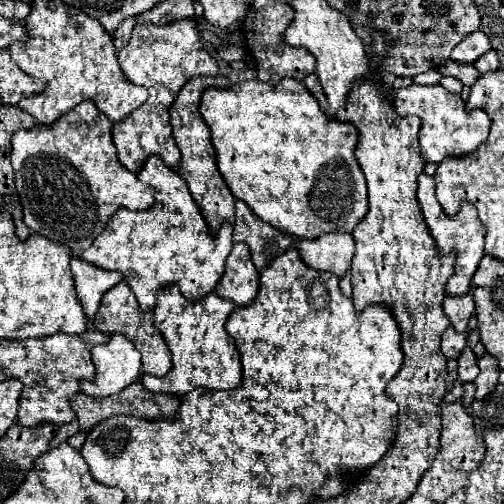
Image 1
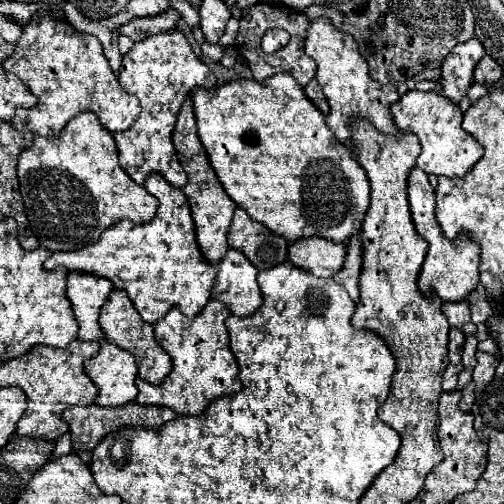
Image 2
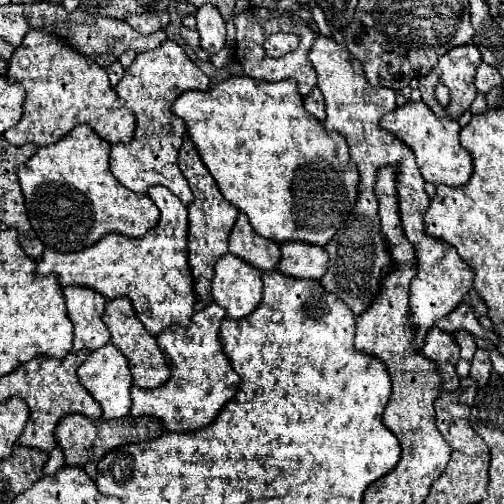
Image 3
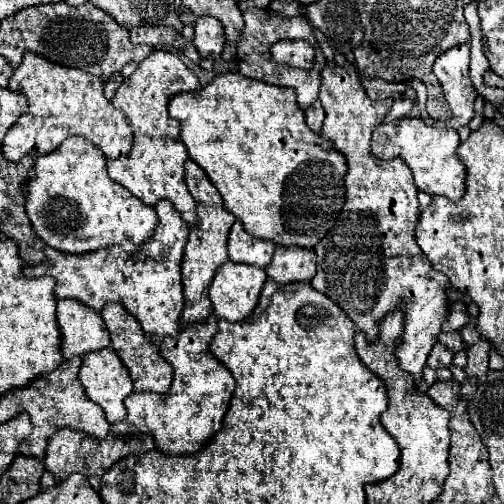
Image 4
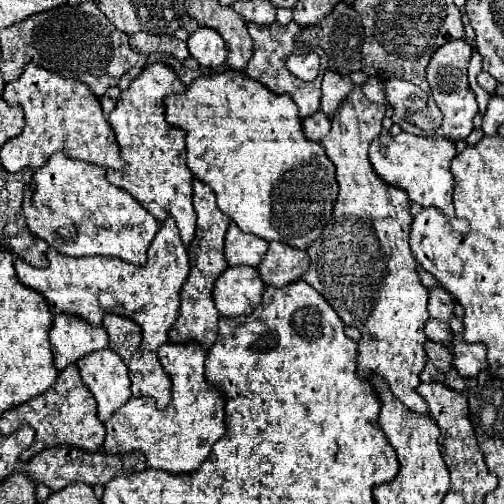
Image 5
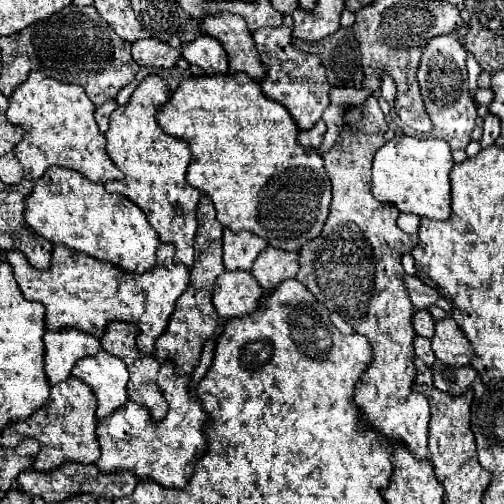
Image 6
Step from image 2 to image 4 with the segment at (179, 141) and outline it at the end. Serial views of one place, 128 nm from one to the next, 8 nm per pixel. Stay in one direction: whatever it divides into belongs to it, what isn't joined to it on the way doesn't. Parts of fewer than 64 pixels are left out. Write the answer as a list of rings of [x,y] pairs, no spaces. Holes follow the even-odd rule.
[[[192,160],[186,162],[186,184],[196,200],[196,212],[198,212],[198,222],[190,228],[188,244],[184,250],[184,262],[182,262],[182,286],[184,286],[184,310],[180,318],[180,330],[184,330],[190,324],[196,322],[206,322],[208,316],[212,314],[212,304],[208,298],[210,282],[216,274],[216,270],[228,262],[228,252],[226,252],[226,240],[228,232],[234,224],[234,216],[228,214],[222,206],[222,196],[214,188],[214,184],[208,180],[202,168],[194,164]]]

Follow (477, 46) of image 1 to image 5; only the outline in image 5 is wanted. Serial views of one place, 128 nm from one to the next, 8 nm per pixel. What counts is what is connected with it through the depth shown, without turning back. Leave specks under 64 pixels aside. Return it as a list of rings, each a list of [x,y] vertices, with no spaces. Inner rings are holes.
[[[452,40],[452,42],[444,44],[444,48],[436,50],[436,56],[432,56],[432,60],[426,68],[426,80],[430,84],[432,98],[444,116],[442,126],[440,126],[440,130],[436,130],[436,134],[444,136],[452,142],[466,140],[470,136],[470,132],[474,130],[472,120],[478,112],[478,104],[474,98],[474,92],[468,86],[468,76],[466,76],[470,56],[472,56],[472,50],[466,40]]]

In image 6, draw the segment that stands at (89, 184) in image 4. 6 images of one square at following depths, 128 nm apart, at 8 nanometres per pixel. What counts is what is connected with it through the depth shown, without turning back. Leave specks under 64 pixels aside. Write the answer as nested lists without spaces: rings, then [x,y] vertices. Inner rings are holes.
[[[52,166],[42,178],[50,192],[38,200],[38,206],[26,206],[24,212],[26,222],[36,234],[50,242],[62,242],[96,260],[120,266],[120,270],[128,274],[152,272],[160,238],[140,208],[136,208],[124,196],[108,194],[102,184],[86,180],[76,170]]]

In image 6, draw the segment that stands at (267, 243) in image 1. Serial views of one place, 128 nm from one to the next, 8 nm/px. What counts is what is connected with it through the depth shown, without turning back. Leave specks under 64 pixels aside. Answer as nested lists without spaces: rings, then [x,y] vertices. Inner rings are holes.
[[[224,230],[224,266],[226,270],[248,270],[266,242],[252,232]]]

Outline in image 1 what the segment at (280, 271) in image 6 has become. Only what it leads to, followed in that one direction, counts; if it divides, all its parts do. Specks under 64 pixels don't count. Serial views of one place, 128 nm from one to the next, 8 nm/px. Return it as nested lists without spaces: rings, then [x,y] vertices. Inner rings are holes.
[[[324,234],[312,240],[296,242],[296,248],[310,268],[332,272],[342,278],[350,266],[354,252],[354,238],[350,234]]]

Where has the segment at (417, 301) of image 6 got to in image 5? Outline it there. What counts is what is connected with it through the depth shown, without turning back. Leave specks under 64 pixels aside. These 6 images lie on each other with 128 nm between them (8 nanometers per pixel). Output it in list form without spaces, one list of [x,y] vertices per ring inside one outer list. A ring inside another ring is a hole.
[[[430,288],[428,292],[428,314],[430,318],[446,322],[452,316],[452,296],[444,288]]]

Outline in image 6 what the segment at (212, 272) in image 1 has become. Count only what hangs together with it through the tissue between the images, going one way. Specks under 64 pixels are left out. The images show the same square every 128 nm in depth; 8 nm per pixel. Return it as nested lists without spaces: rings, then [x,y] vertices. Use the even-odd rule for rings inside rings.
[[[54,244],[54,252],[52,252],[52,266],[48,270],[36,270],[32,268],[24,254],[22,252],[16,252],[16,250],[8,250],[6,252],[6,262],[12,266],[14,270],[14,278],[24,294],[26,300],[30,302],[40,302],[44,304],[46,308],[46,314],[44,314],[44,322],[46,322],[46,328],[48,330],[64,330],[64,328],[76,328],[76,330],[82,330],[82,332],[88,332],[96,338],[102,338],[104,330],[106,330],[106,324],[110,322],[130,322],[134,324],[140,334],[138,334],[138,348],[144,352],[144,354],[150,354],[154,352],[154,342],[156,338],[166,330],[168,326],[168,320],[174,312],[174,306],[176,306],[176,300],[178,296],[188,288],[188,268],[180,262],[174,260],[174,246],[172,244],[160,244],[158,248],[158,258],[156,258],[156,266],[152,272],[148,274],[140,274],[140,276],[130,276],[130,274],[124,274],[120,268],[108,264],[108,262],[100,262],[88,254],[82,254],[82,252],[76,252],[74,248],[68,248],[64,244]]]

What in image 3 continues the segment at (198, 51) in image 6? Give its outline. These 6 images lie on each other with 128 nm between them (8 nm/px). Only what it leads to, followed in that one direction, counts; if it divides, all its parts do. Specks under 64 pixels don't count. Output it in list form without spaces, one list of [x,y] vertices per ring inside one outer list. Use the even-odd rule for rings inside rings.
[[[206,4],[198,10],[196,20],[198,20],[200,46],[208,54],[220,52],[224,48],[224,42],[226,42],[226,24],[224,24],[220,12],[216,12],[216,8]]]

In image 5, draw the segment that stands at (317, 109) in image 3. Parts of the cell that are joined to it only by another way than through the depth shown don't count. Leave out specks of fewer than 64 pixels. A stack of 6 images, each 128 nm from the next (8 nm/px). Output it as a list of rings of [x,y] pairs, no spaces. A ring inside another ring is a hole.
[[[316,112],[316,114],[312,114],[310,118],[306,118],[302,122],[302,128],[304,128],[304,136],[308,140],[320,142],[320,138],[330,132],[330,120],[324,112]]]

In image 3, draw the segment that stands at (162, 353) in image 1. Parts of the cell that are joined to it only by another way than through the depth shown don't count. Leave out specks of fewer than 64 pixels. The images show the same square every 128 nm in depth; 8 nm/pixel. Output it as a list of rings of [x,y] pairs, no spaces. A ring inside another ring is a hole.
[[[128,298],[108,300],[102,320],[104,320],[104,324],[108,326],[108,330],[112,334],[112,344],[118,346],[118,350],[128,358],[128,366],[130,366],[130,372],[134,376],[134,386],[158,388],[170,378],[170,368],[166,364],[164,354],[158,348],[156,338],[152,338],[152,334],[148,334],[144,324],[136,318],[136,312],[134,312],[132,304],[128,302]]]

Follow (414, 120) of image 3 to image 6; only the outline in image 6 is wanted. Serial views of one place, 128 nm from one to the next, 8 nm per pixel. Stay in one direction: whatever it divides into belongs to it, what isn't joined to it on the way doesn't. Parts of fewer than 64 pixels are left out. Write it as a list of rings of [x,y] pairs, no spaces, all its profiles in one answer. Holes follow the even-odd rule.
[[[394,136],[374,156],[372,194],[384,204],[394,204],[400,212],[416,214],[430,220],[450,218],[450,170],[454,166],[452,152],[444,140]]]

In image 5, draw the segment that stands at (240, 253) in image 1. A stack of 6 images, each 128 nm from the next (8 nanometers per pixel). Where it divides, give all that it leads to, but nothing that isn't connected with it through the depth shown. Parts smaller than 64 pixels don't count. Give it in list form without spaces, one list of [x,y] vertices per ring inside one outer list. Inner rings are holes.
[[[232,266],[226,268],[212,290],[218,312],[226,318],[250,314],[262,300],[264,284],[256,268]]]

